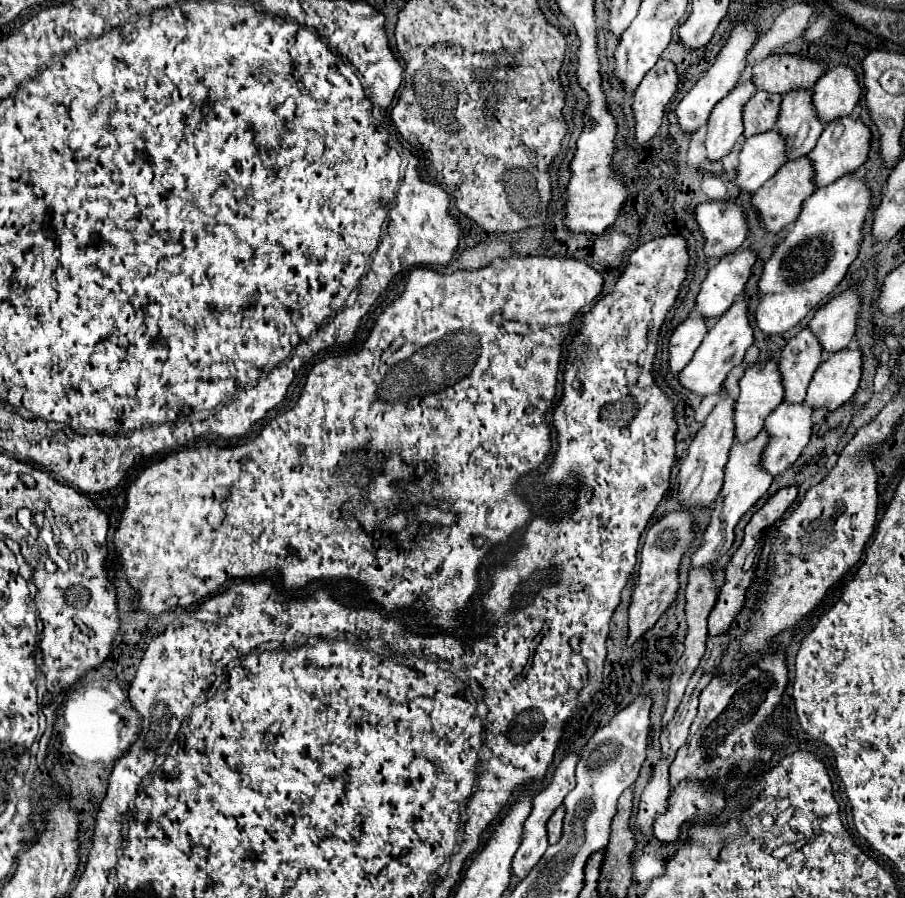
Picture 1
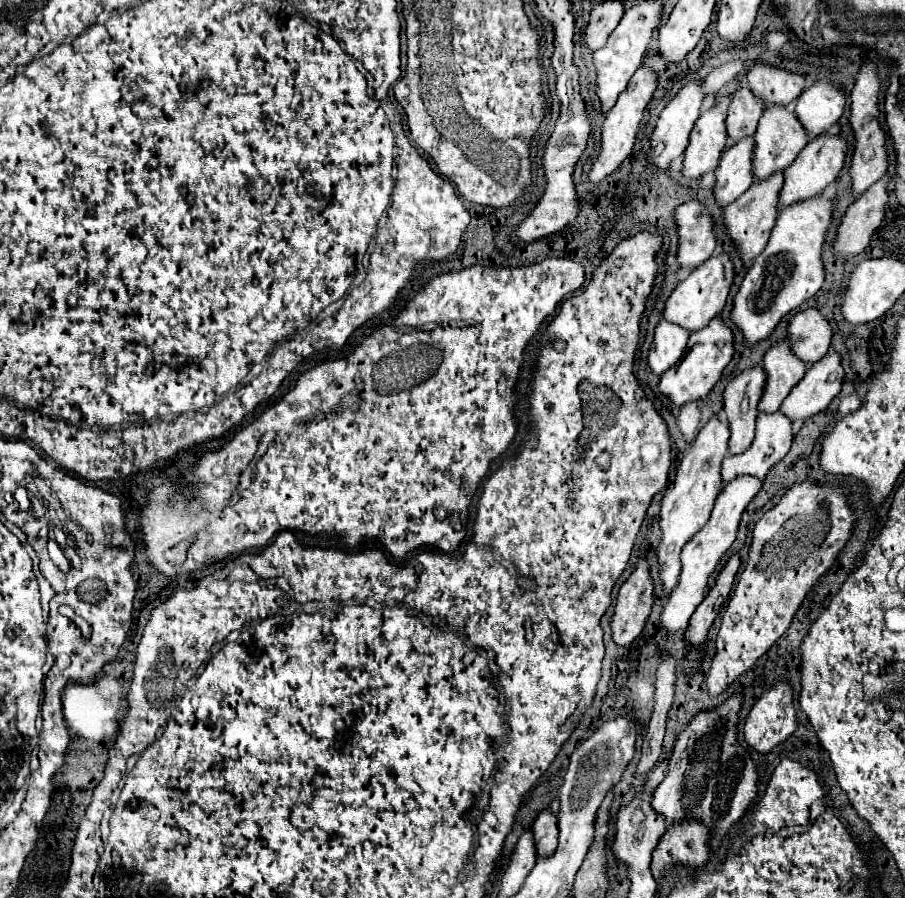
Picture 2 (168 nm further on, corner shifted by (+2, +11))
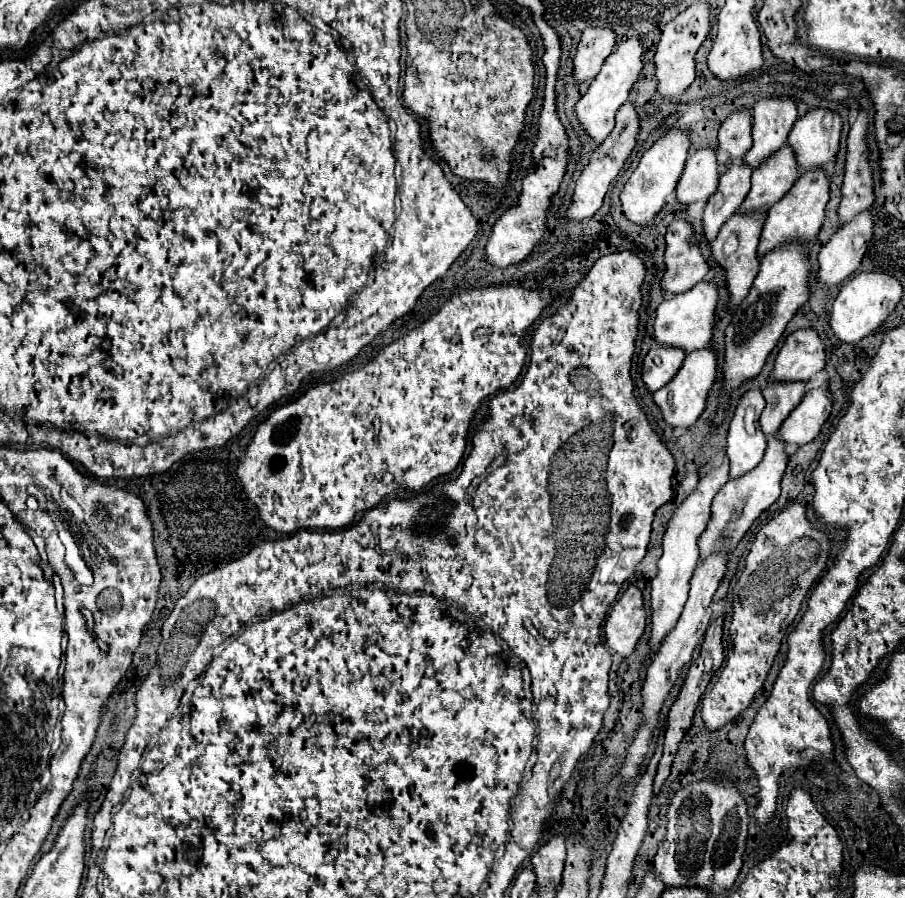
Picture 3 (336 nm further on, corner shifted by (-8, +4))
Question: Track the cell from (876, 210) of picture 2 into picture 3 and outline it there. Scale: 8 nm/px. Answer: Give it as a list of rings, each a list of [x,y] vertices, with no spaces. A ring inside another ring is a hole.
[[[871,210],[863,212],[861,216],[855,216],[855,220],[841,226],[817,256],[819,270],[815,280],[831,288],[849,278],[859,268],[871,236],[873,236]]]

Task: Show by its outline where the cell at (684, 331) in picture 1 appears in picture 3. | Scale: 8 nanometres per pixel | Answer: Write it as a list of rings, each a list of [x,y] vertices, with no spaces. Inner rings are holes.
[[[655,346],[649,350],[649,354],[643,360],[643,384],[649,388],[649,392],[657,392],[669,380],[677,374],[685,360],[685,352],[679,348],[661,348]]]

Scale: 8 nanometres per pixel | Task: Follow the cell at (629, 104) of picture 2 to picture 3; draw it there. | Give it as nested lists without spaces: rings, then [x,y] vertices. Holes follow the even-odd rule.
[[[625,102],[619,110],[617,110],[617,116],[615,116],[615,128],[613,132],[607,136],[607,140],[591,154],[587,166],[583,168],[577,184],[575,184],[575,190],[573,190],[573,198],[571,198],[571,206],[567,208],[567,212],[563,214],[565,220],[571,220],[571,222],[581,222],[581,220],[587,220],[591,218],[603,204],[603,198],[609,190],[609,184],[619,176],[619,172],[623,170],[623,164],[625,160],[629,158],[631,150],[635,148],[635,142],[637,142],[637,132],[639,132],[639,118],[637,118],[637,112],[633,108],[631,102]]]

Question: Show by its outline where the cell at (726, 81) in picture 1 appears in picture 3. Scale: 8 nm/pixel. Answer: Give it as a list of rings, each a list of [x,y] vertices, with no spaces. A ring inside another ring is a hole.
[[[669,130],[663,138],[659,138],[641,158],[635,172],[629,176],[629,180],[623,186],[621,198],[621,212],[627,220],[635,224],[647,224],[651,222],[657,212],[663,208],[665,198],[675,190],[677,180],[685,168],[689,152],[689,132],[687,130]]]

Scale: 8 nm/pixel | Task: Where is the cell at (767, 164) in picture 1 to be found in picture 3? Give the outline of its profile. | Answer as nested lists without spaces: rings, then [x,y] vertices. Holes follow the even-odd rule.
[[[733,162],[729,170],[719,178],[717,192],[709,200],[703,212],[703,232],[707,242],[713,242],[721,226],[739,210],[747,190],[751,186],[751,168],[741,162]]]

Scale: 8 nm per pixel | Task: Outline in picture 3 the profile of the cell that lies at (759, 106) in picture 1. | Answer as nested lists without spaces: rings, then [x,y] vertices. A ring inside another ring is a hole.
[[[751,112],[731,114],[719,128],[719,150],[725,150],[733,160],[739,160],[751,148]]]

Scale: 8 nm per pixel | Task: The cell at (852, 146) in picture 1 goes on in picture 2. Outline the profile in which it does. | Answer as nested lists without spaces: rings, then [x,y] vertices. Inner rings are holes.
[[[825,133],[825,137],[813,137],[805,149],[801,149],[801,153],[797,155],[797,161],[793,161],[793,165],[789,165],[789,169],[785,169],[785,185],[781,189],[781,199],[779,205],[787,207],[791,203],[815,197],[817,193],[821,193],[829,183],[833,183],[839,175],[839,171],[845,165],[845,157],[847,157],[847,149],[849,143],[841,133]]]

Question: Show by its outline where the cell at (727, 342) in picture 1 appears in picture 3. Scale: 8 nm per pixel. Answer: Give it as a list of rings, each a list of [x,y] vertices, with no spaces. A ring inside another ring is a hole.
[[[711,348],[695,350],[685,356],[685,362],[681,370],[673,376],[673,380],[659,392],[653,394],[653,402],[659,406],[659,412],[665,420],[667,426],[671,428],[689,428],[699,414],[705,410],[705,400],[707,394],[715,382],[715,372],[717,372],[717,356]]]

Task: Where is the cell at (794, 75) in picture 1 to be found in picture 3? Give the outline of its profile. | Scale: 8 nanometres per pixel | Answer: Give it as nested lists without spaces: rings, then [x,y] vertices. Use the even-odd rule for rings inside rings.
[[[763,98],[755,104],[753,108],[753,146],[749,148],[749,152],[741,158],[741,162],[745,166],[749,166],[751,170],[759,168],[759,164],[763,164],[771,154],[775,154],[781,146],[787,144],[787,136],[793,128],[797,120],[797,104],[791,98]]]

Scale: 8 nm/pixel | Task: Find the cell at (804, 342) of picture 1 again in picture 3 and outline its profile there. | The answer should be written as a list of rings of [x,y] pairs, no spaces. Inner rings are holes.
[[[783,382],[783,384],[767,384],[763,390],[767,400],[765,410],[759,418],[759,428],[765,436],[771,436],[779,430],[783,420],[789,416],[791,410],[799,406],[805,396],[805,382]]]

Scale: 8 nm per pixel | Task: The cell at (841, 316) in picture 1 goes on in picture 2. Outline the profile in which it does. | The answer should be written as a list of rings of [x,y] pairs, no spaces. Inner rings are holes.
[[[805,309],[799,311],[787,329],[787,337],[793,341],[793,351],[811,365],[813,361],[819,361],[833,339],[833,329],[825,315],[819,309]]]

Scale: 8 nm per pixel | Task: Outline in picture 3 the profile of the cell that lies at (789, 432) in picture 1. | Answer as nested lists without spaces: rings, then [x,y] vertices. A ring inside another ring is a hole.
[[[777,436],[769,438],[769,446],[767,446],[765,456],[759,462],[759,466],[755,466],[751,472],[723,484],[719,494],[713,498],[711,520],[707,522],[707,530],[699,538],[699,556],[701,556],[699,562],[703,562],[707,556],[711,556],[715,552],[721,552],[721,554],[733,552],[735,546],[739,544],[739,540],[743,538],[743,534],[755,522],[755,518],[779,498],[779,492],[781,492],[779,482],[787,468],[787,456],[785,456],[783,448],[785,448],[785,444]]]

